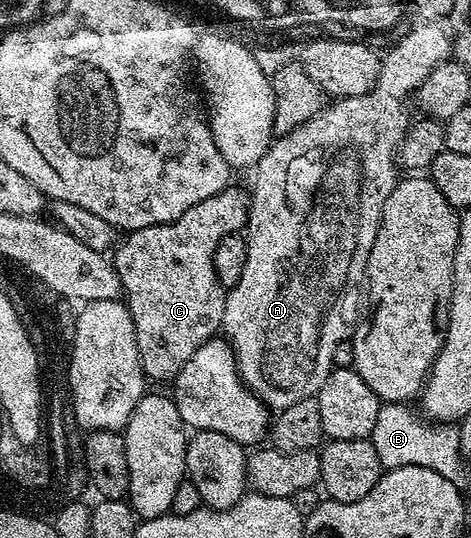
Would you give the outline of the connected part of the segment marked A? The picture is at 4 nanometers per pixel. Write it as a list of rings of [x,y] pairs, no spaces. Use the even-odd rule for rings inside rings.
[[[424,21],[419,24],[421,27],[416,27],[411,31],[411,29],[405,30],[402,41],[391,44],[387,48],[386,54],[381,58],[380,61],[380,72],[378,73],[378,81],[374,86],[368,90],[367,95],[359,95],[358,97],[346,97],[345,99],[337,99],[335,101],[329,102],[324,106],[314,117],[310,117],[310,121],[306,121],[302,125],[298,125],[290,133],[281,135],[279,137],[273,138],[272,143],[268,147],[268,151],[264,154],[259,161],[256,163],[254,168],[254,174],[256,176],[252,179],[252,191],[250,190],[250,202],[248,204],[248,226],[246,228],[246,246],[244,252],[246,253],[246,261],[244,262],[244,268],[242,269],[242,277],[238,277],[238,285],[227,288],[224,297],[224,321],[222,324],[222,335],[227,342],[231,343],[232,351],[236,354],[236,367],[240,371],[240,381],[244,384],[248,390],[253,391],[256,396],[261,399],[265,407],[269,409],[279,409],[285,407],[286,405],[294,405],[294,401],[302,401],[303,399],[310,399],[316,396],[318,392],[322,389],[322,385],[326,381],[326,377],[332,372],[333,361],[334,361],[334,349],[337,348],[338,343],[342,342],[343,339],[349,338],[355,332],[358,326],[358,320],[361,318],[360,315],[360,295],[362,299],[362,288],[366,283],[366,272],[368,268],[368,258],[370,257],[370,249],[374,249],[374,237],[378,237],[378,225],[382,221],[382,209],[386,205],[386,197],[390,197],[390,193],[394,193],[398,182],[398,164],[396,161],[396,147],[402,141],[402,137],[408,132],[410,126],[410,118],[408,119],[408,103],[410,107],[410,100],[415,96],[416,91],[422,85],[422,81],[426,81],[426,77],[430,77],[430,73],[437,67],[440,63],[445,62],[449,58],[448,54],[453,54],[454,43],[451,38],[440,39],[440,26],[441,24],[436,21]]]

